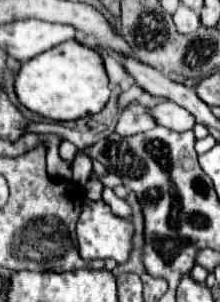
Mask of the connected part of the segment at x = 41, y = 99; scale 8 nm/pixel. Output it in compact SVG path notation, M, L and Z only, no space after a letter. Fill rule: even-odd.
M76 39L64 41L26 61L16 79L16 93L20 103L30 111L54 121L74 121L86 115L96 115L110 99L108 75L100 53Z

